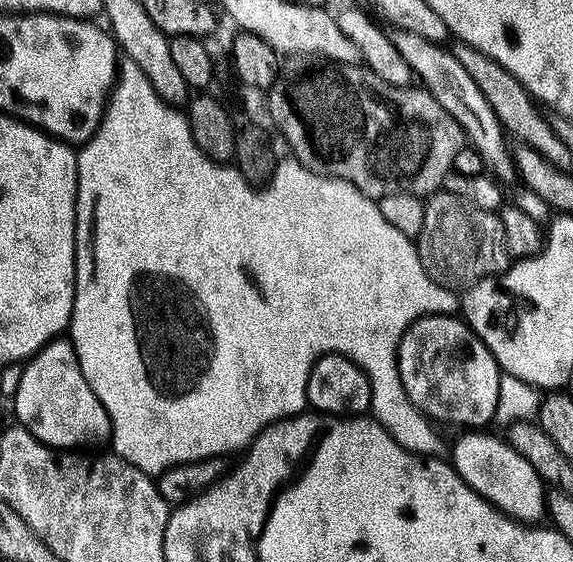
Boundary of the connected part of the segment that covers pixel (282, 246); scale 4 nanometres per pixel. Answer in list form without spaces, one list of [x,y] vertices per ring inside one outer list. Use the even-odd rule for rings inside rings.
[[[128,60],[120,63],[117,71],[117,81],[113,83],[109,101],[105,103],[105,115],[101,118],[100,124],[97,125],[96,132],[76,151],[76,155],[77,227],[75,228],[75,300],[73,301],[73,315],[69,321],[67,337],[73,343],[75,356],[79,356],[79,368],[83,368],[83,376],[87,380],[87,384],[91,384],[91,392],[95,392],[95,396],[99,396],[99,404],[103,404],[103,408],[107,408],[107,416],[113,425],[113,437],[111,439],[112,453],[118,454],[120,458],[127,460],[132,466],[139,468],[144,474],[150,476],[162,474],[167,467],[174,466],[180,462],[190,462],[191,460],[199,460],[200,458],[215,456],[216,454],[232,455],[232,450],[239,449],[238,451],[240,451],[242,448],[248,447],[249,443],[273,422],[280,422],[282,418],[291,418],[295,414],[302,413],[307,406],[307,376],[311,376],[311,368],[325,354],[342,354],[352,360],[369,378],[369,383],[371,384],[371,414],[376,421],[384,426],[385,431],[403,449],[410,450],[413,454],[431,458],[442,457],[441,438],[433,431],[434,423],[431,421],[429,415],[421,413],[421,409],[413,405],[413,401],[407,396],[407,388],[403,388],[403,380],[399,376],[399,368],[397,367],[397,349],[406,328],[412,322],[418,322],[420,318],[430,314],[452,315],[458,309],[459,298],[454,291],[435,284],[431,280],[431,276],[427,276],[427,272],[417,255],[414,239],[403,236],[403,232],[398,232],[392,224],[387,224],[383,212],[379,212],[377,202],[374,199],[367,197],[363,192],[359,192],[359,188],[355,188],[355,184],[351,184],[347,180],[339,180],[338,178],[330,178],[324,174],[318,174],[317,171],[301,165],[292,156],[282,157],[277,163],[273,177],[260,188],[250,184],[232,165],[213,162],[198,148],[191,136],[188,117],[178,107],[170,106],[169,103],[164,102],[155,92],[155,88],[151,88],[151,80],[147,80],[147,76],[143,76],[139,64]]]

